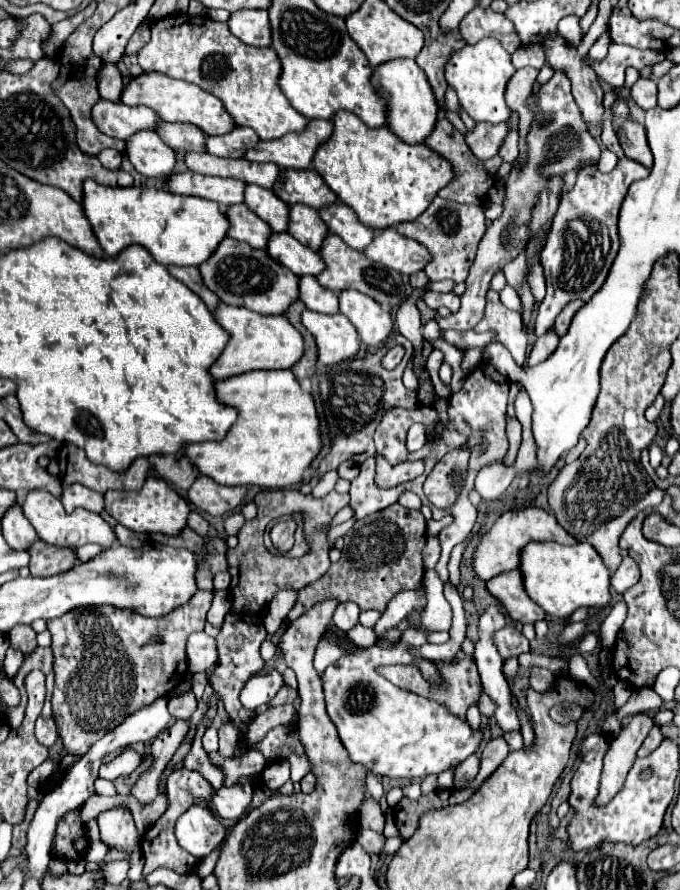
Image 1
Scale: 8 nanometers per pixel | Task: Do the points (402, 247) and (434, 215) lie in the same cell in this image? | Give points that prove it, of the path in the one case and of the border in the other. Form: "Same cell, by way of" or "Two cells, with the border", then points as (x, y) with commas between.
Two cells, with the border (395, 227), (399, 234), (402, 234), (405, 238), (416, 240), (429, 251), (430, 262), (425, 266), (424, 270)

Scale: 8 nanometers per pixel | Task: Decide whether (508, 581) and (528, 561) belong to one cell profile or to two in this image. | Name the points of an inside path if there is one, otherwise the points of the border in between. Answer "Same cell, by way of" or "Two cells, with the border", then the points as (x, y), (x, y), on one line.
Two cells, with the border (518, 569), (521, 571), (525, 592), (527, 592), (533, 602), (536, 602), (543, 608), (547, 618)

